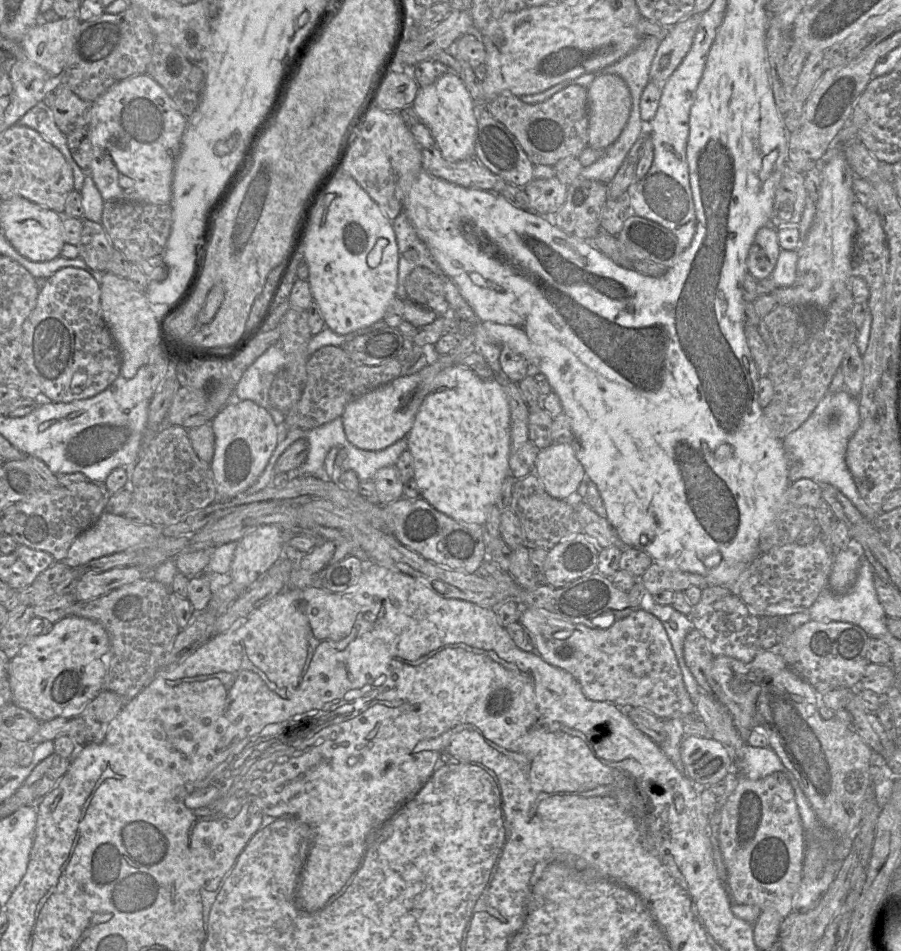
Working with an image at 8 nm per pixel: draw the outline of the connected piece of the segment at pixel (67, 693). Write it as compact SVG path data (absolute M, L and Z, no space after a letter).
M75 615L67 616L54 623L48 634L29 638L9 655L8 675L12 703L29 711L41 722L81 709L102 690L110 657L110 636L99 622Z

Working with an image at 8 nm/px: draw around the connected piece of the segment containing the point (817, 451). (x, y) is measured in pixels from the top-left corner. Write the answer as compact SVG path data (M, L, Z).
M828 392L800 427L782 440L787 476L790 483L808 478L819 485L836 487L867 520L874 521L878 512L870 508L860 496L845 461L849 439L860 426L858 401L846 392Z

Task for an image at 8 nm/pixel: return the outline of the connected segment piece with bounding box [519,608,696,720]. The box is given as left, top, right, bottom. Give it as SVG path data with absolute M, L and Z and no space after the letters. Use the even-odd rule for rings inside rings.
M525 608L519 622L534 636L536 653L548 664L569 673L588 700L640 707L662 720L696 714L667 632L648 611L638 608L608 628L567 622L536 608Z

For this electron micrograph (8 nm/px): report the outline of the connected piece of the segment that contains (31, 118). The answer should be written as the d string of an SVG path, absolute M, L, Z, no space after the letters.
M40 101L20 118L18 124L36 130L47 142L51 143L61 152L72 169L74 190L80 192L83 187L85 172L73 159L66 136L55 123L53 110L43 101Z

